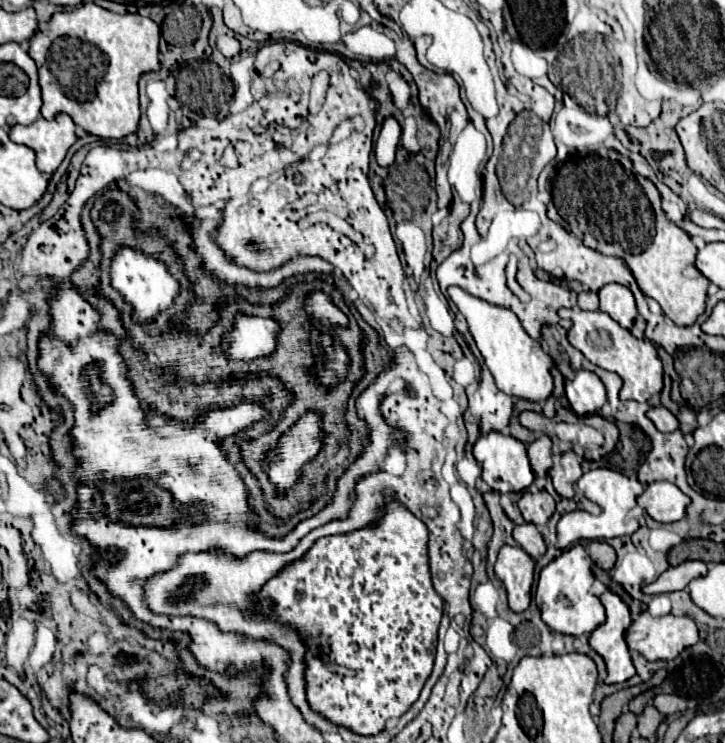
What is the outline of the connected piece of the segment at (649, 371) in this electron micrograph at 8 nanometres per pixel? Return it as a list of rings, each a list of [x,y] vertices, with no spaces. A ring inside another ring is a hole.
[[[578,307],[560,309],[560,317],[572,319],[572,329],[568,331],[568,341],[576,347],[590,363],[614,371],[622,377],[624,385],[620,389],[620,399],[634,399],[634,401],[648,401],[654,393],[662,389],[662,361],[648,339],[636,339],[628,329],[622,329],[610,315],[602,311],[580,311]]]

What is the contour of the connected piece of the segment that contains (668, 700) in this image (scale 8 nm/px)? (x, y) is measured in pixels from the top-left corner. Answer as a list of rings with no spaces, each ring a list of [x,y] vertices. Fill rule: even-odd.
[[[656,695],[654,697],[654,707],[662,713],[662,715],[672,715],[676,711],[684,711],[686,709],[686,699],[678,697],[678,695]]]

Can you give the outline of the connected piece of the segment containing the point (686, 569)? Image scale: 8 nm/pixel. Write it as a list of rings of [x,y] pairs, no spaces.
[[[686,561],[678,567],[668,567],[654,583],[642,587],[644,593],[668,593],[668,591],[680,591],[684,589],[692,579],[706,575],[706,563],[702,561]]]

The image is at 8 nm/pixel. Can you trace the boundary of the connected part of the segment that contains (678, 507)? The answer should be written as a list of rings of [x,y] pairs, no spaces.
[[[656,481],[648,485],[638,497],[638,505],[660,523],[680,521],[686,513],[688,503],[690,497],[686,497],[674,483],[668,481]]]

